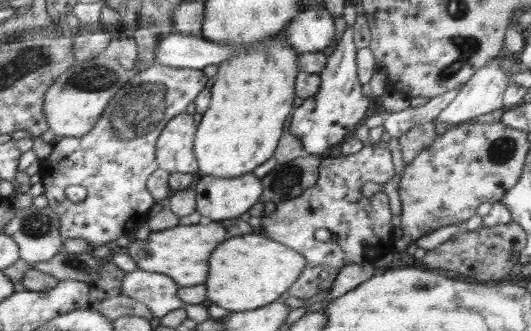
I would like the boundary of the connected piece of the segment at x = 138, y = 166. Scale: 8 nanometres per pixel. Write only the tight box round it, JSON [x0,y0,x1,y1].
[40,64,210,249]

